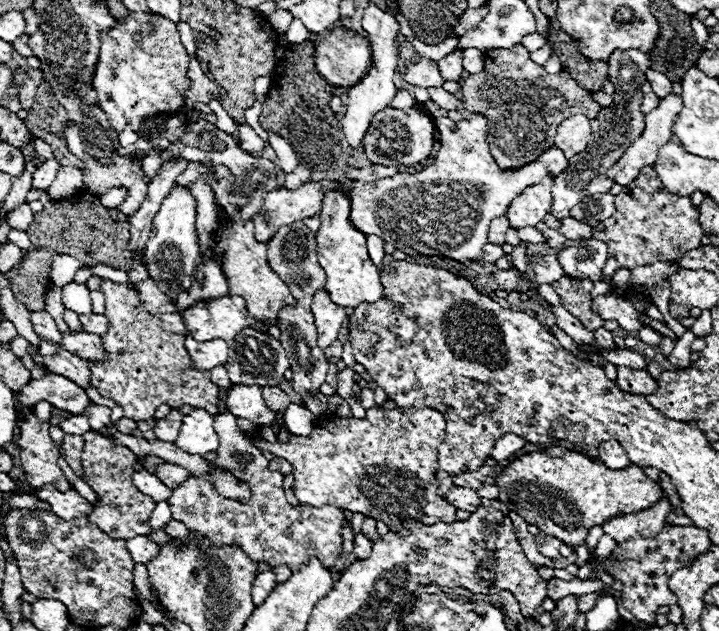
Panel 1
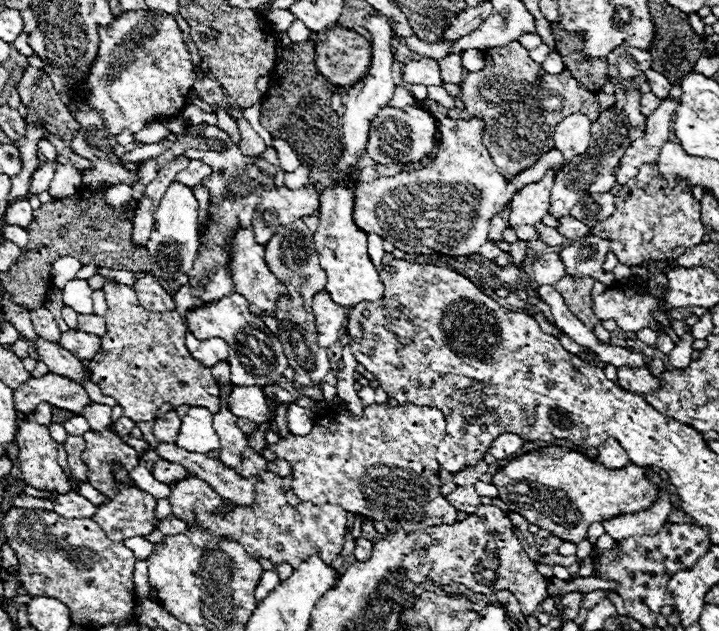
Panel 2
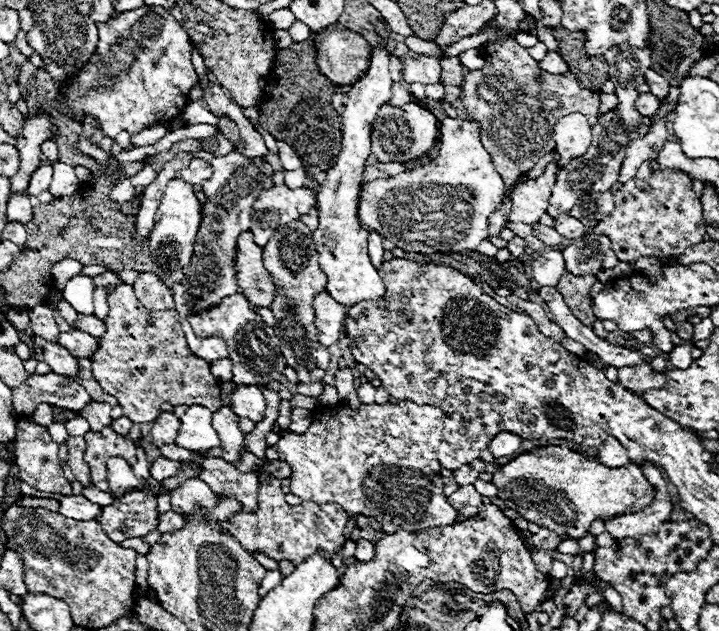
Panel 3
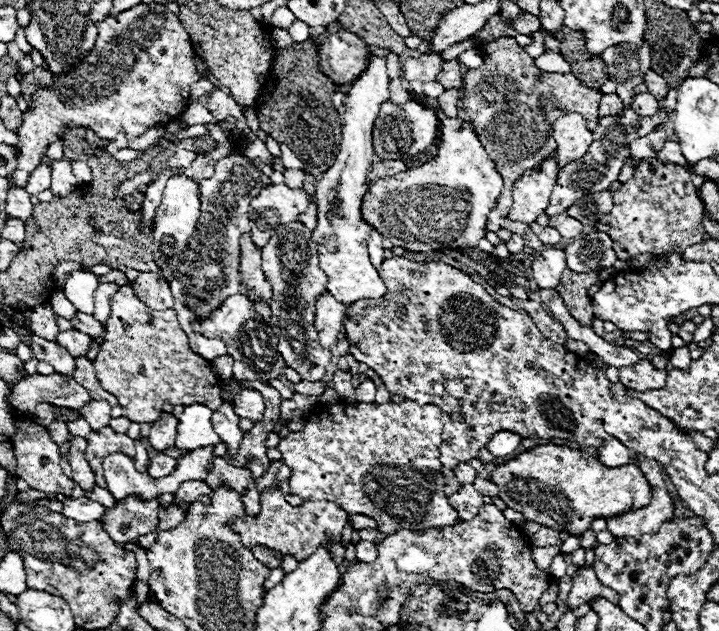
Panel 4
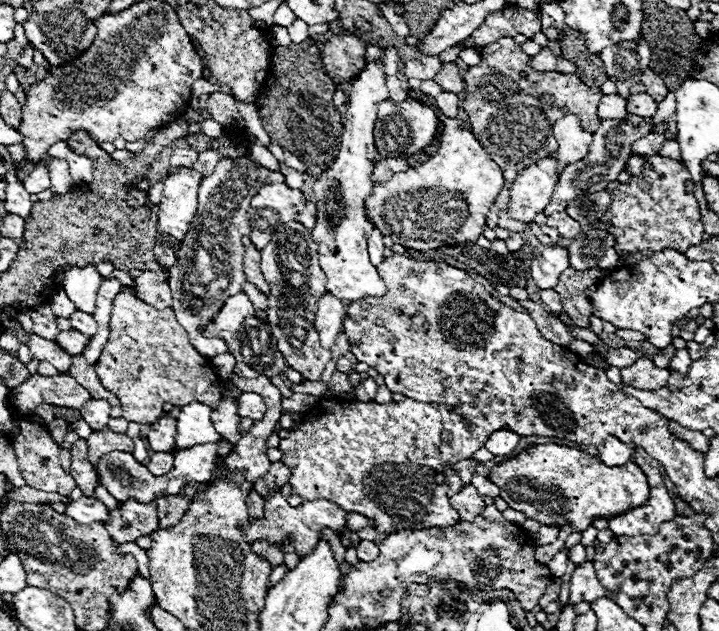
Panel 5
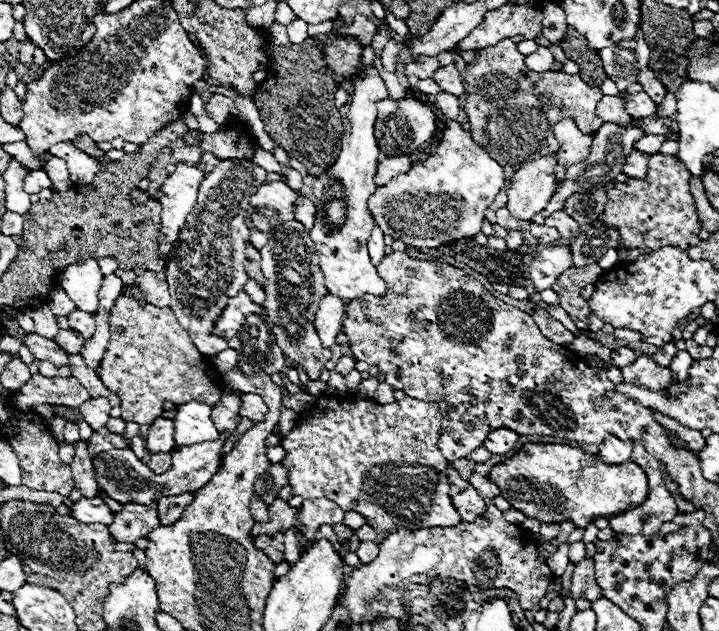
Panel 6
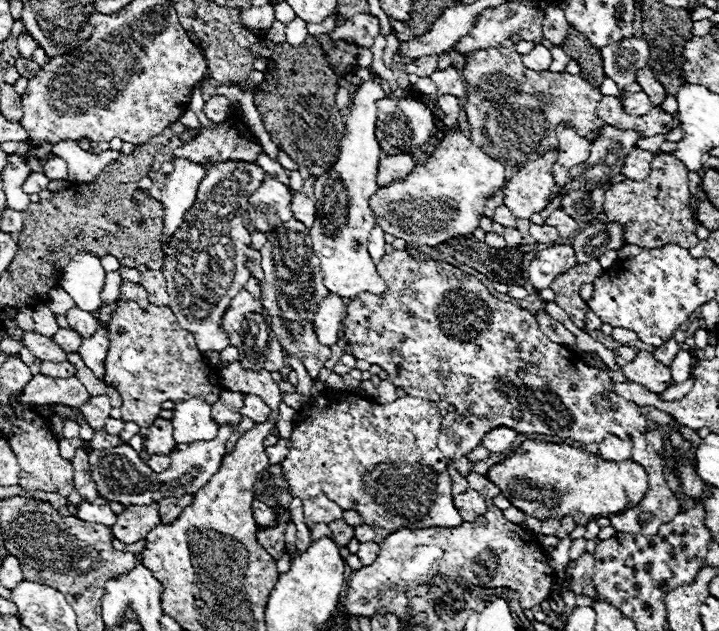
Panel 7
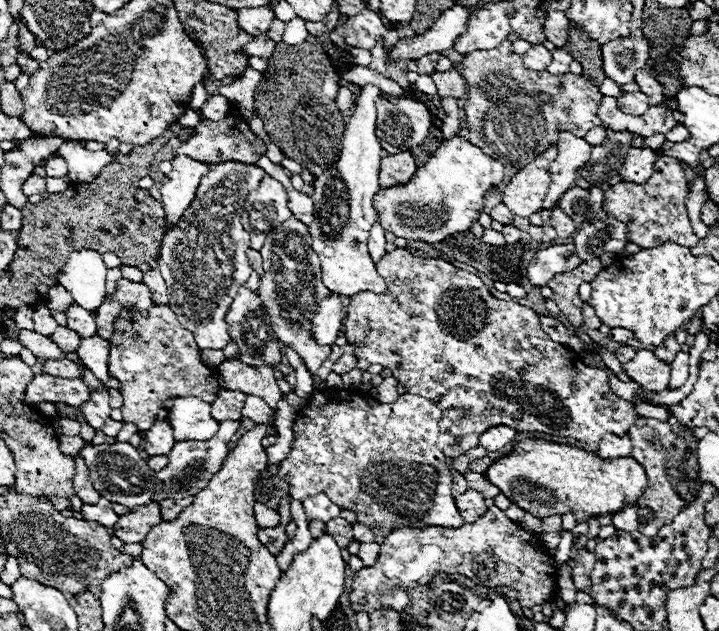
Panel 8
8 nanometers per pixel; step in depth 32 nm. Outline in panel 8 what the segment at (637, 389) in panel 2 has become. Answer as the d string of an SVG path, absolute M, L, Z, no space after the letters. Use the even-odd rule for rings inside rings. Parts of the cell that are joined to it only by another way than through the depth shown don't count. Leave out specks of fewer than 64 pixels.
M638 350L636 356L624 364L624 370L634 382L644 386L646 390L662 392L668 388L670 364L656 358L652 350Z

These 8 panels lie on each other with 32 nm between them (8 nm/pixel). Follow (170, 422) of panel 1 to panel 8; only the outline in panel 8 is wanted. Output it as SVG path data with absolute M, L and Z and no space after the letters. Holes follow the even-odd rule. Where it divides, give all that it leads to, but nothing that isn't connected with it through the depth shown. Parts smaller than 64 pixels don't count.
M156 420L154 426L144 434L144 442L142 448L146 454L150 456L168 456L174 444L174 436L172 436L172 426L166 420Z

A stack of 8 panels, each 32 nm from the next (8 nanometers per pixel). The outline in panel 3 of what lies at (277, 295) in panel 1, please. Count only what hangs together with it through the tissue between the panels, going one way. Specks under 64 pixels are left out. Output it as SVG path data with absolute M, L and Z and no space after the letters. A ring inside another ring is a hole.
M242 232L238 238L236 272L240 276L242 294L252 300L252 308L272 304L274 284L262 266L262 248L254 244L250 232Z

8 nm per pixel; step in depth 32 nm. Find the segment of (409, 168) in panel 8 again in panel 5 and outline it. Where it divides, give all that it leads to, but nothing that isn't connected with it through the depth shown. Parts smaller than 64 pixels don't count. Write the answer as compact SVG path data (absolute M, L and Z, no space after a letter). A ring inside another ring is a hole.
M380 158L380 160L376 162L372 180L374 180L374 182L386 182L386 180L390 180L394 174L406 172L408 168L410 168L410 166L408 166L408 160L406 160L406 158Z

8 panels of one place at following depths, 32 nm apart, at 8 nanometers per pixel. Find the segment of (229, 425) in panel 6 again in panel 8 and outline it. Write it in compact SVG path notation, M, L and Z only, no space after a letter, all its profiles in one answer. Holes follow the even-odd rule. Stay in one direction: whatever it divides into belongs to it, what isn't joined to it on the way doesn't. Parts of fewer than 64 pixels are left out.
M218 386L216 390L216 400L210 404L212 406L212 416L216 420L240 420L242 418L242 408L244 408L246 394L240 390L228 390Z

